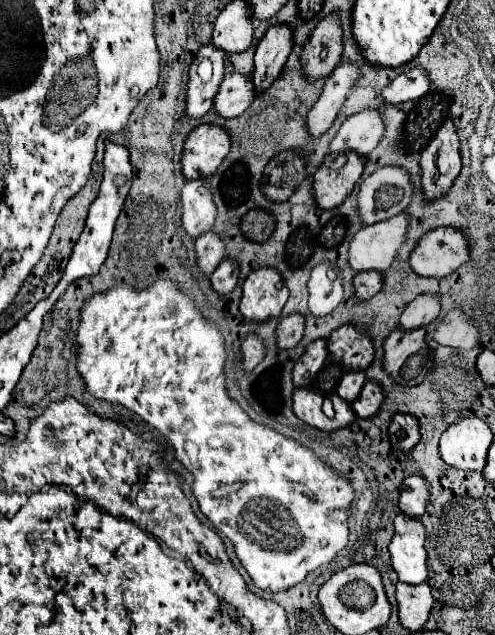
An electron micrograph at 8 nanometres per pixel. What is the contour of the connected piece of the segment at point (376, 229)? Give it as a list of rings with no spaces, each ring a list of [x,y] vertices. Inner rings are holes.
[[[400,213],[388,221],[368,225],[352,237],[348,251],[348,265],[354,273],[386,271],[392,257],[402,247],[408,233],[408,215]]]

